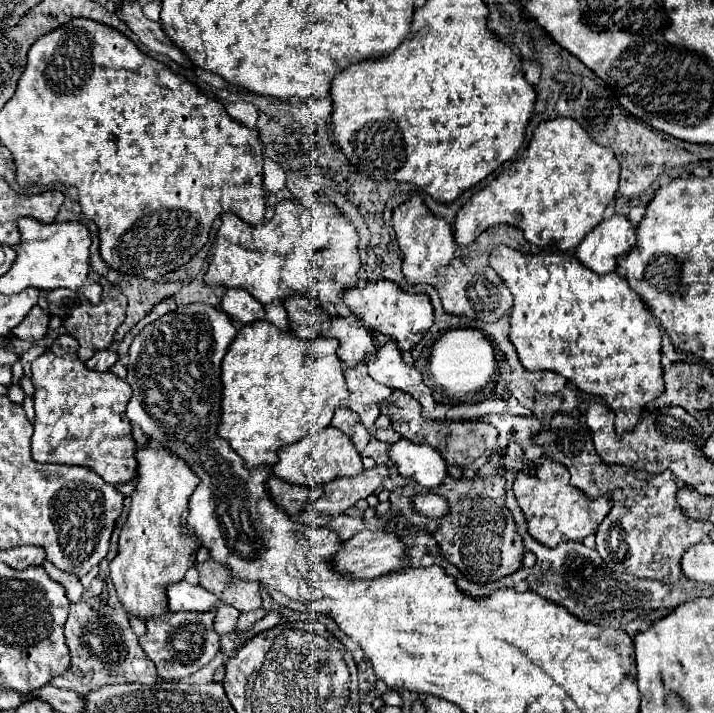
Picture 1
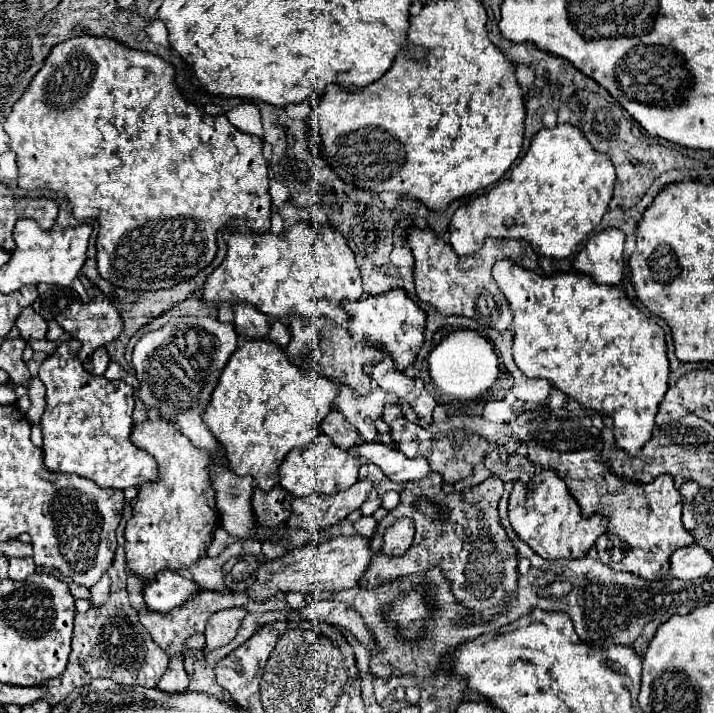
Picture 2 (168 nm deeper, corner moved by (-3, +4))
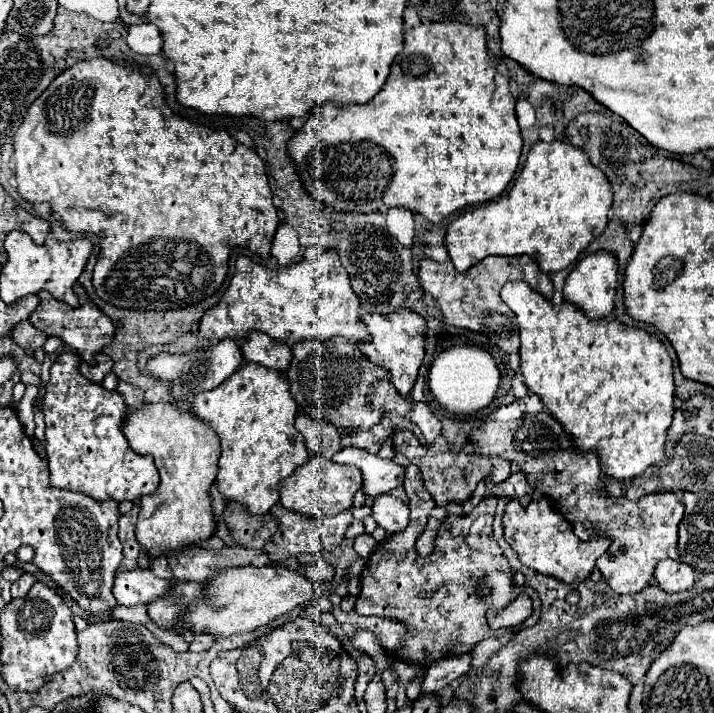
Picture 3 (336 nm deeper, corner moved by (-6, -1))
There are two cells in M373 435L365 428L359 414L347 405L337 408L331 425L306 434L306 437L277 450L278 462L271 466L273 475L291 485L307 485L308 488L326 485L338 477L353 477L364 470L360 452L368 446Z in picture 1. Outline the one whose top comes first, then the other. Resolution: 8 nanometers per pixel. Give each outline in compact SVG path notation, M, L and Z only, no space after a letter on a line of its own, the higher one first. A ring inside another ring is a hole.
M347 405L337 408L331 419L331 425L341 433L347 434L347 437L354 443L358 453L362 452L373 435L372 430L365 428L362 424L359 414L354 413Z
M329 425L312 431L306 437L277 450L278 462L271 466L273 475L291 485L307 485L308 488L326 485L338 477L353 477L364 470L361 456L347 434Z

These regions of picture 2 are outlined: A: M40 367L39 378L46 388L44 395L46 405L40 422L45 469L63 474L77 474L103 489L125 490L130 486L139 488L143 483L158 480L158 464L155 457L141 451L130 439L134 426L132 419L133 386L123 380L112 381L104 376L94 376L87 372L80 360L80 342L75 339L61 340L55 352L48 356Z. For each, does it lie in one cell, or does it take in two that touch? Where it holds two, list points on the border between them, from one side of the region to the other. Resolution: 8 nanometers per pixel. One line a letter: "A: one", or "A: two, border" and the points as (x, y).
A: one

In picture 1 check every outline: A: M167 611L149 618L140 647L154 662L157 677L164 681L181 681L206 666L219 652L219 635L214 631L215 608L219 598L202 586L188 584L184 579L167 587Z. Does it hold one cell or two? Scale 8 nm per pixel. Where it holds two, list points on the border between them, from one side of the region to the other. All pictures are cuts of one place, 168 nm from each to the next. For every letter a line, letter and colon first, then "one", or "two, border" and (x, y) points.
A: two, border (167, 611), (206, 611), (209, 609), (214, 611)

